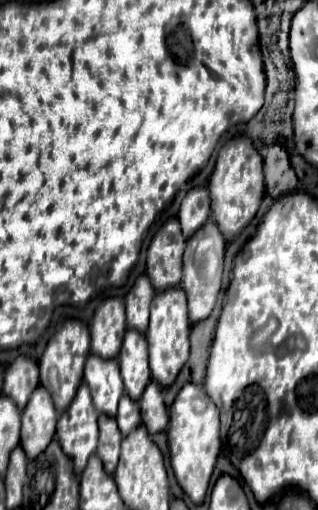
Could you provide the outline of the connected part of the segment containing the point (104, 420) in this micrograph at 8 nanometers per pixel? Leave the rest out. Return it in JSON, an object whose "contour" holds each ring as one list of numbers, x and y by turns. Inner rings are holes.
{"contour":[[106,414,98,416,98,426,100,426,100,442,98,442,96,454,100,456,108,474,112,474,116,468,116,462,118,462,118,454,120,454,122,432,116,426,116,418,106,416]]}

